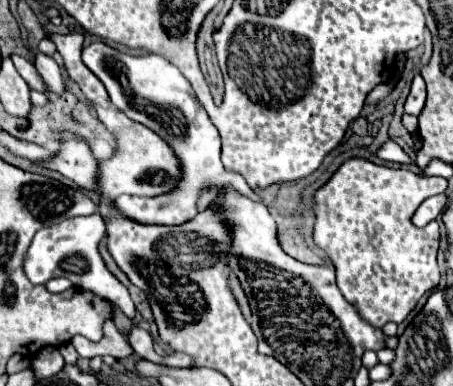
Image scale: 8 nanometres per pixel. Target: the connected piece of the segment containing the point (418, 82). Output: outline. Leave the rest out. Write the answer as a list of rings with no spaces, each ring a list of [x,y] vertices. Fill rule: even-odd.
[[[416,74],[414,80],[412,80],[412,88],[410,88],[408,100],[406,100],[406,104],[404,104],[406,114],[414,114],[414,116],[418,116],[420,110],[424,108],[424,102],[426,102],[426,84],[424,84],[422,76]]]

